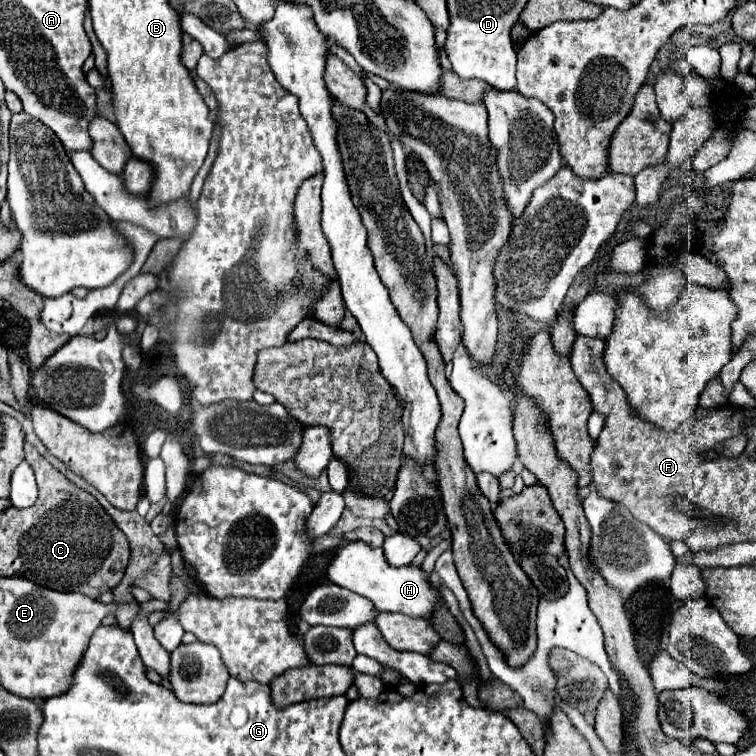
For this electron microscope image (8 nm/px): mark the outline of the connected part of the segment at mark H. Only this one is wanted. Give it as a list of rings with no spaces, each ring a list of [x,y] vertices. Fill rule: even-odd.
[[[351,542],[347,546],[341,546],[327,568],[327,578],[333,584],[339,584],[347,590],[353,590],[373,602],[373,606],[379,612],[401,612],[411,618],[425,618],[431,620],[435,612],[439,612],[439,604],[443,602],[443,596],[439,590],[431,584],[427,574],[421,566],[403,566],[395,568],[387,564],[387,558],[383,556],[383,548],[371,548],[365,542]]]

